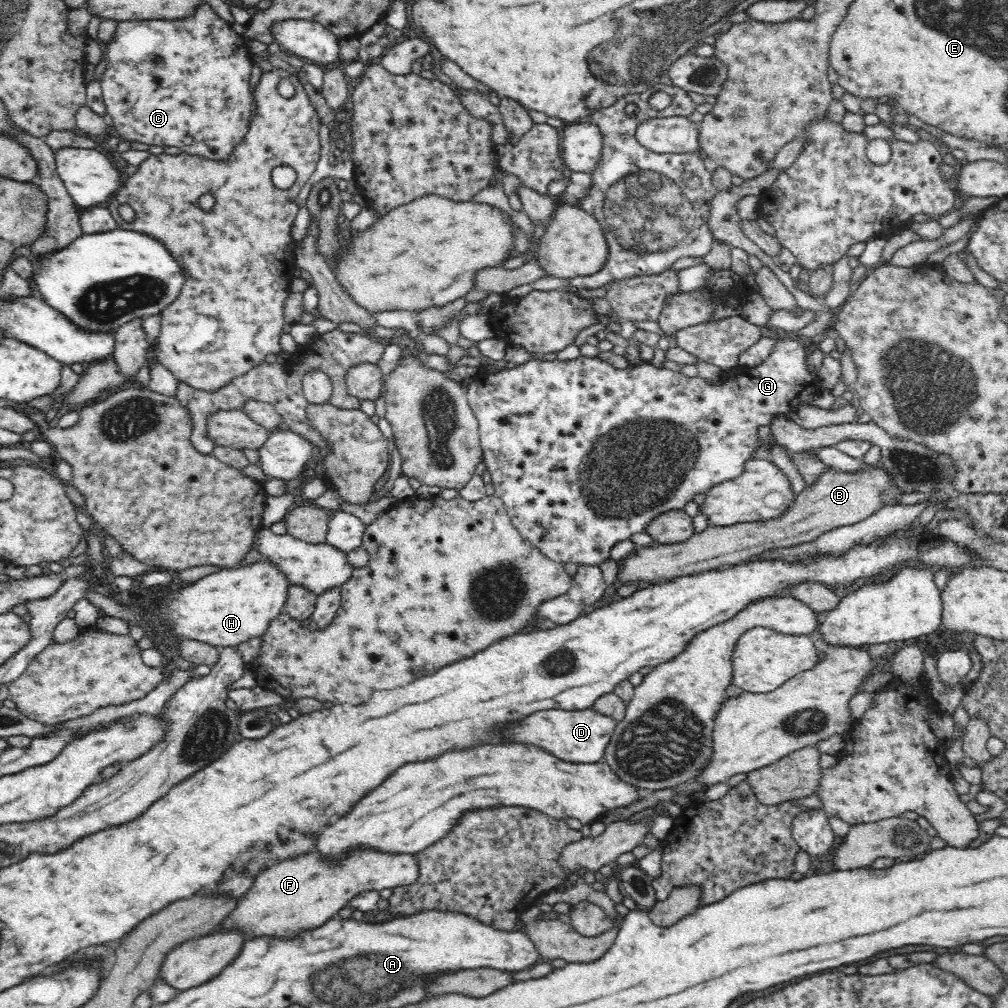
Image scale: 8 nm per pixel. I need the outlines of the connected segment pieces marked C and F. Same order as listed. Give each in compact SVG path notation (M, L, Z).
M206 3L196 9L193 17L180 20L156 19L156 20L130 20L120 21L114 37L104 44L106 58L108 58L108 68L101 75L101 85L106 112L114 119L112 128L115 135L124 141L134 141L158 147L176 147L182 153L190 155L202 155L206 158L224 160L232 155L234 148L246 137L252 116L252 95L250 94L250 75L254 64L253 53L248 46L248 40L236 33L232 24L224 21Z
M358 849L351 855L342 866L332 867L320 853L312 850L302 858L286 860L264 870L254 880L248 894L240 898L236 908L215 930L220 933L238 931L244 935L244 940L256 937L295 939L302 933L325 925L328 919L338 917L338 912L357 894L395 889L412 884L418 878L417 855L372 849Z

